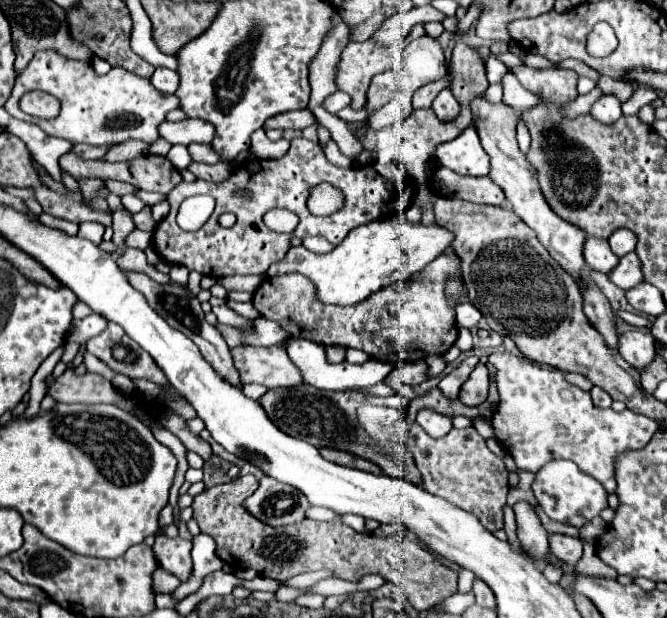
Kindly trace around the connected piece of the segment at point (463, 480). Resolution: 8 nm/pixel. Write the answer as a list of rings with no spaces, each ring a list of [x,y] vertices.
[[[413,423],[409,435],[411,443],[407,449],[421,473],[421,487],[437,497],[451,501],[455,507],[473,513],[491,533],[503,529],[503,507],[507,505],[509,471],[503,461],[487,449],[485,439],[477,433],[477,429],[451,429],[445,437],[433,439],[417,423]]]

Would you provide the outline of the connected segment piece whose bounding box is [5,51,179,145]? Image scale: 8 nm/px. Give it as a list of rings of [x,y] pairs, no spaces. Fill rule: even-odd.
[[[39,51],[27,65],[27,69],[17,77],[15,87],[5,103],[5,109],[27,123],[39,125],[47,135],[61,137],[75,143],[89,143],[89,145],[105,145],[105,143],[123,143],[127,139],[141,139],[141,141],[157,141],[157,127],[165,121],[165,113],[179,107],[177,95],[159,93],[149,79],[135,77],[127,69],[113,67],[107,75],[95,75],[91,65],[85,61],[71,61],[55,51]],[[41,89],[61,103],[61,111],[53,119],[41,119],[27,115],[19,109],[19,99],[27,91]]]

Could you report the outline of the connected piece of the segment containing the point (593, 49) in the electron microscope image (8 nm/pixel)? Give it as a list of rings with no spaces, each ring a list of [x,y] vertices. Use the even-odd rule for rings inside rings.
[[[597,23],[587,37],[587,53],[593,57],[605,57],[617,47],[617,37],[607,23]]]

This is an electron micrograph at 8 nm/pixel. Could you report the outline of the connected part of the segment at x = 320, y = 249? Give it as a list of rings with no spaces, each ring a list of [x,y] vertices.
[[[307,237],[307,239],[303,239],[303,247],[307,247],[309,251],[315,251],[315,253],[327,253],[329,249],[333,249],[333,245],[325,237]]]

